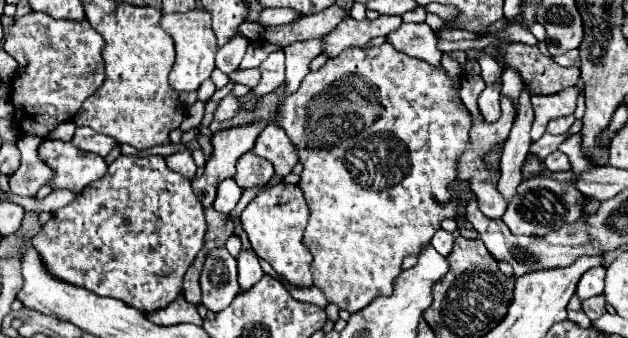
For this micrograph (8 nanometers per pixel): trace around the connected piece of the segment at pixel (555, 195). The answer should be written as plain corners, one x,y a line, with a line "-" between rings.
540,176
522,180
516,190
516,196
508,202
502,220
516,236
546,236
548,232
562,228
564,224
572,224
576,218
582,216
582,198
584,196
576,192
576,186
572,182
556,182

